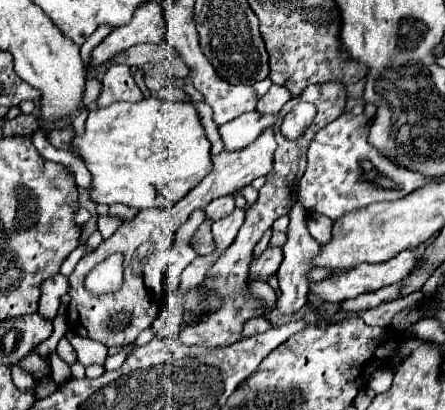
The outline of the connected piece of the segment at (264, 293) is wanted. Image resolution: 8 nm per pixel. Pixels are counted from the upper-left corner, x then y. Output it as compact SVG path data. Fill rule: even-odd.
M251 280L251 282L249 282L249 288L251 288L253 294L257 294L257 298L265 300L265 304L267 304L267 312L269 312L271 306L275 304L275 300L277 300L273 288L271 288L265 280Z

